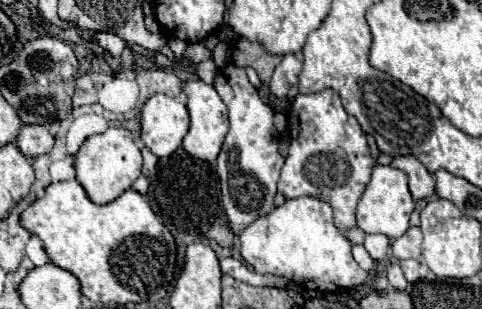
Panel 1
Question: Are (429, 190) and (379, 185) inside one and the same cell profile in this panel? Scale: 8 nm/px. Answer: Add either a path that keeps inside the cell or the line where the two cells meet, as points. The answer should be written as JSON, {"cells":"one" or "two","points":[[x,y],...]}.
{"cells":"two","points":[[390,165],[391,167],[400,169],[401,171],[404,171],[407,174],[408,186],[412,198],[415,202]]}

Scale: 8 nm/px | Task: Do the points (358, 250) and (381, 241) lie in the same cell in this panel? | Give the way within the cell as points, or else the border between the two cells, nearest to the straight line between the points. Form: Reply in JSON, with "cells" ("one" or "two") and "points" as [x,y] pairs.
{"cells":"two","points":[[363,244],[365,246],[365,249],[367,249],[367,251],[369,252],[369,255],[371,255],[371,257],[379,264]]}

